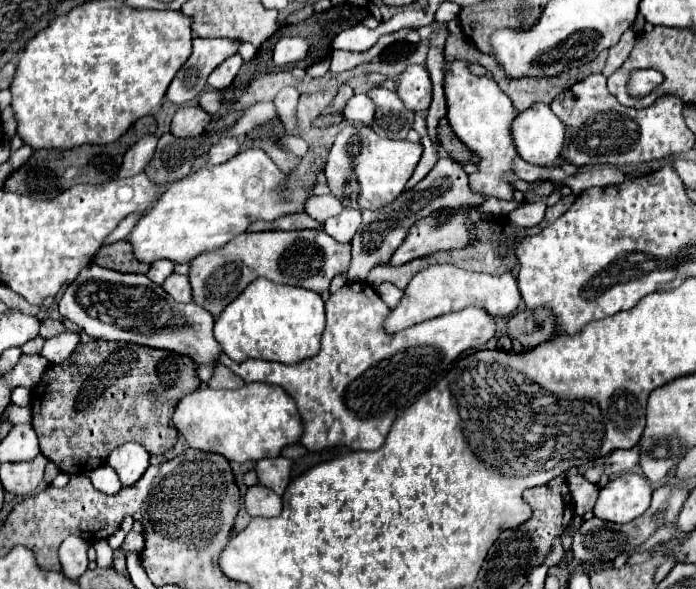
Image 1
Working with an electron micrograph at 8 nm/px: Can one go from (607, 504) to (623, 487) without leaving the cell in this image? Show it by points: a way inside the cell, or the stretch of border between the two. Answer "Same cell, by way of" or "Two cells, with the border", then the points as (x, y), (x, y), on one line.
Same cell, by way of (610, 496)

